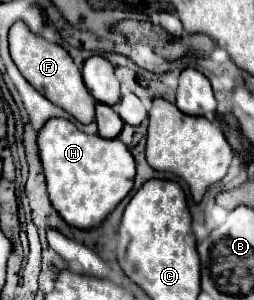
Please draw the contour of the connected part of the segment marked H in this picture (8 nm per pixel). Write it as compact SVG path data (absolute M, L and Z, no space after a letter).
M49 119L37 135L37 145L51 205L71 227L97 227L133 187L133 155L117 139L71 131L71 121Z

